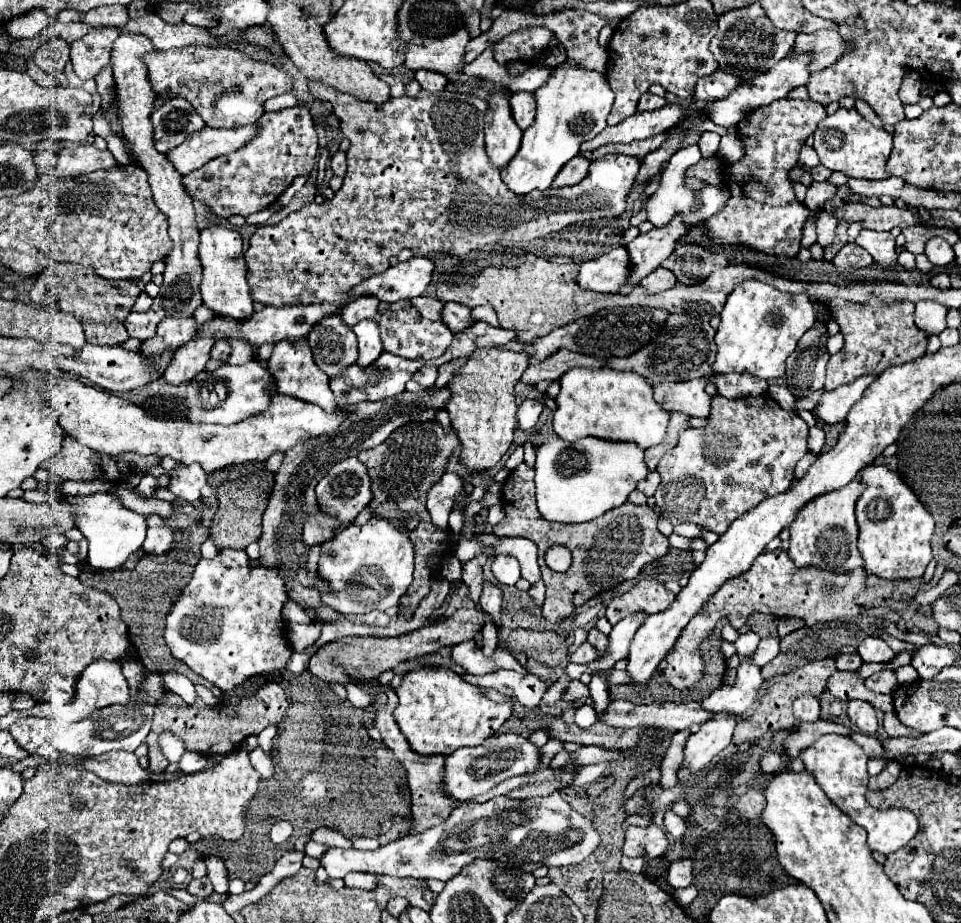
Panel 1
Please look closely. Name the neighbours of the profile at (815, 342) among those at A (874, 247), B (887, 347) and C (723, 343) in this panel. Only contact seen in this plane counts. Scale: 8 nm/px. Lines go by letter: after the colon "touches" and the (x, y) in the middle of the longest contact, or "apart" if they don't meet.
A: apart
B: touches (825, 371)
C: touches (796, 348)

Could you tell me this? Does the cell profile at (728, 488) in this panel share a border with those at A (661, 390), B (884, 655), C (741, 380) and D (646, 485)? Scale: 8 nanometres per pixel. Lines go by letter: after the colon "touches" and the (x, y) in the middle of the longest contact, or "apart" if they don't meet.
A: touches (709, 406)
B: apart
C: touches (740, 396)
D: touches (659, 481)

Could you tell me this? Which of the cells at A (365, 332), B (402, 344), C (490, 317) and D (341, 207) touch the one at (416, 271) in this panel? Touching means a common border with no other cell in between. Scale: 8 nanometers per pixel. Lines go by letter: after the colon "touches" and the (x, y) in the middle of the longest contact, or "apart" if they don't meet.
A: apart
B: touches (400, 299)
C: apart
D: touches (366, 279)

